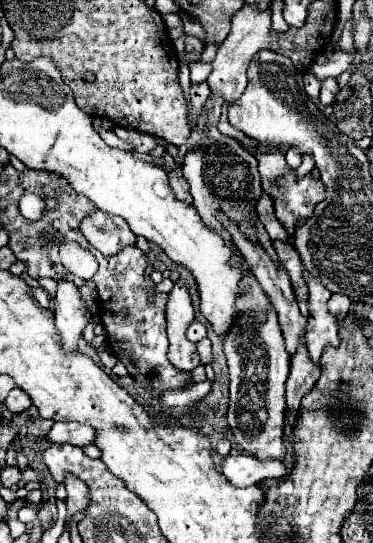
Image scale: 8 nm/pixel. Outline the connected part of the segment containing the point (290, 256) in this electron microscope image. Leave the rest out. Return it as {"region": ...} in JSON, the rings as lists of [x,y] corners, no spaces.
{"region":[[[273,240],[273,248],[275,248],[275,252],[277,252],[281,264],[283,264],[285,270],[289,272],[289,278],[291,278],[293,292],[295,292],[295,296],[297,296],[299,308],[301,308],[301,312],[307,316],[307,314],[309,314],[309,308],[307,308],[307,282],[305,282],[305,276],[303,276],[303,262],[301,262],[297,250],[295,250],[289,242]]]}

